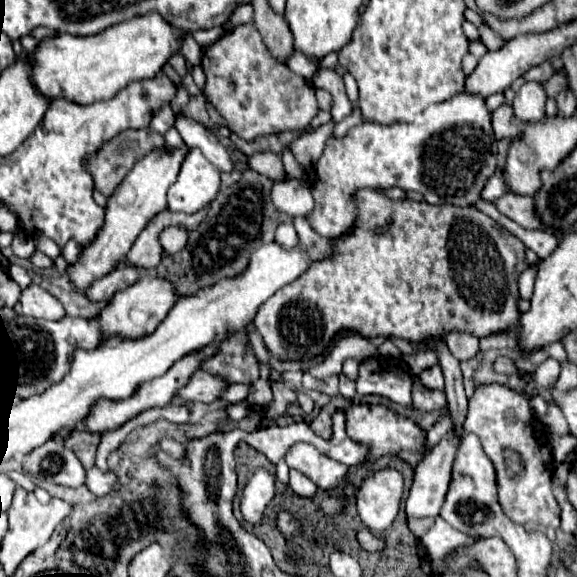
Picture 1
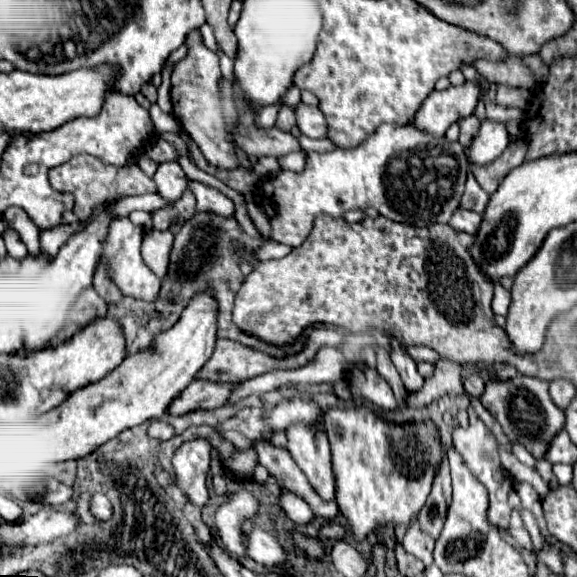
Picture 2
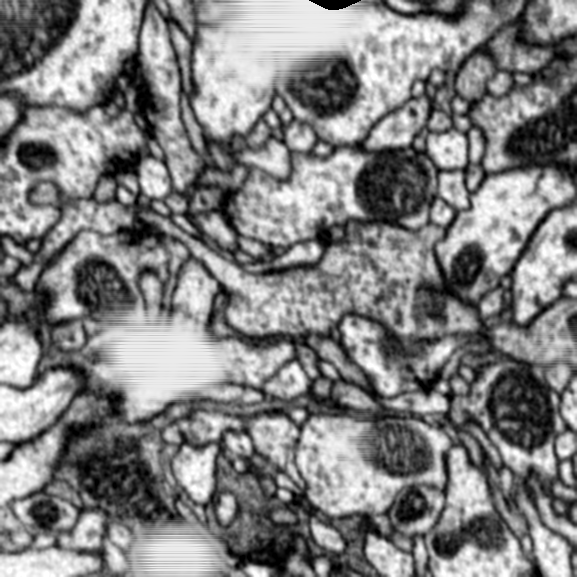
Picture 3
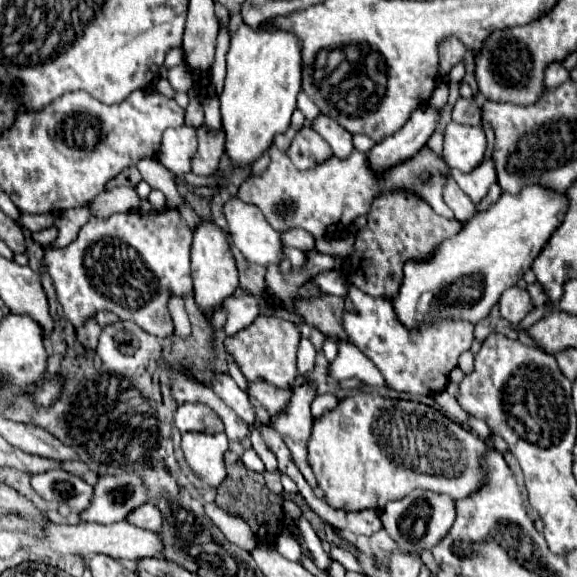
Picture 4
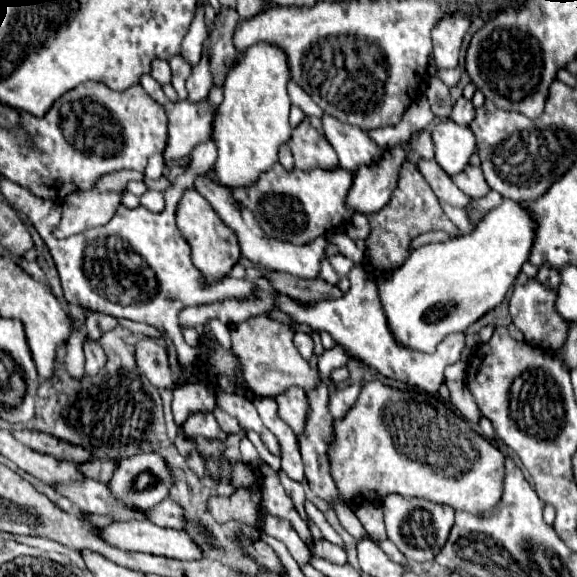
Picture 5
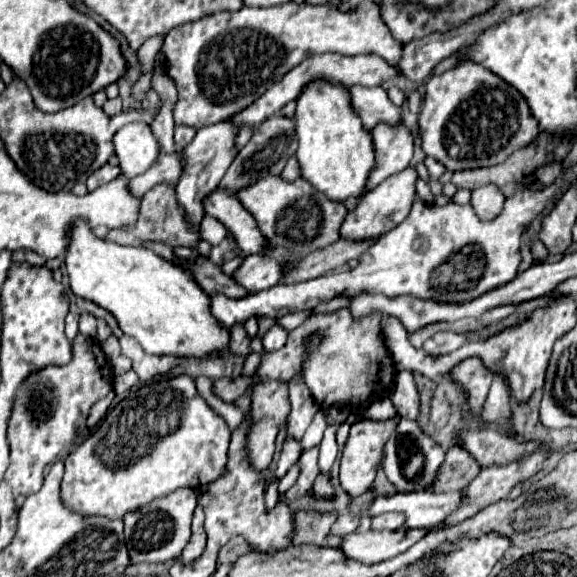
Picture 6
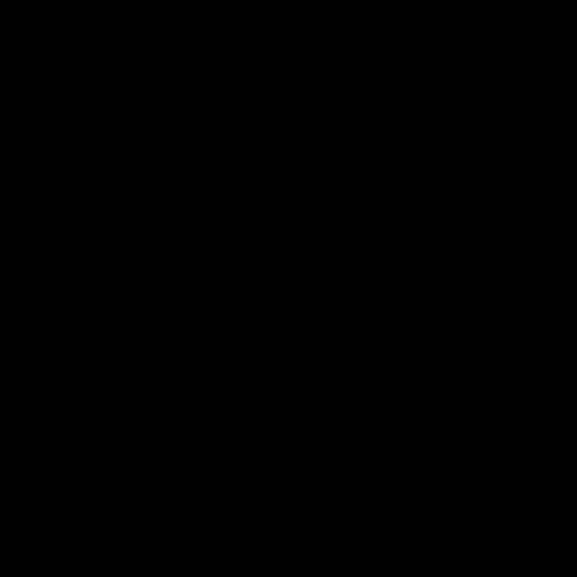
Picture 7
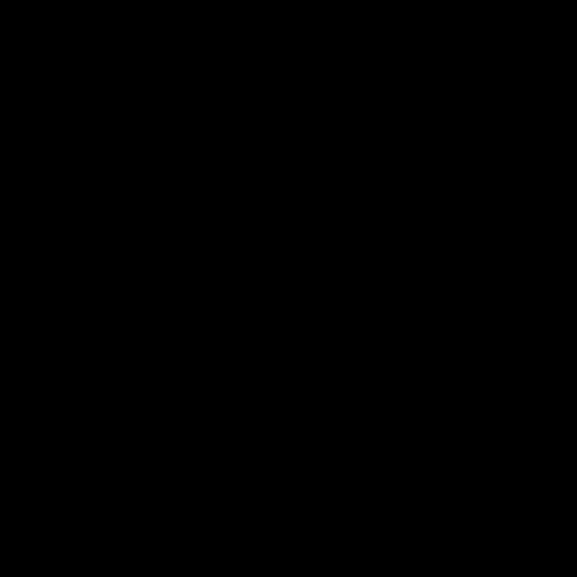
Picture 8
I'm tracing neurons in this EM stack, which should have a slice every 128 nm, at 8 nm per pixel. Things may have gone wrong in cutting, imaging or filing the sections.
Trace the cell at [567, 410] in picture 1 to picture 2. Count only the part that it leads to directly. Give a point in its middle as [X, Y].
[562, 450]

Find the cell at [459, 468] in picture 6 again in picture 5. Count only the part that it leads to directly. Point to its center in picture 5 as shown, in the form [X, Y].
[102, 471]

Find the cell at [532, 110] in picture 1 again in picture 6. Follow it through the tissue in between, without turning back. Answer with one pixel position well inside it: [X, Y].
[136, 146]

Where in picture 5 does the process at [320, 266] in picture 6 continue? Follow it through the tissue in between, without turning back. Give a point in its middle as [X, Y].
[302, 290]

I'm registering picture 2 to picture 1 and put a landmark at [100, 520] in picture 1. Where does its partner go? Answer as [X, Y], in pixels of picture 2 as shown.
[73, 543]

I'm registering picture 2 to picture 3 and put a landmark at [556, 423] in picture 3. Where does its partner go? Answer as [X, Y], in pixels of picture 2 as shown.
[561, 429]

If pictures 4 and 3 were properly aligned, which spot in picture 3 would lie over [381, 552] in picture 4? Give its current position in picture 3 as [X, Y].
[377, 551]

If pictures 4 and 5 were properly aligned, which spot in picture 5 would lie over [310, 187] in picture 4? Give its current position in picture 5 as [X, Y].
[310, 187]

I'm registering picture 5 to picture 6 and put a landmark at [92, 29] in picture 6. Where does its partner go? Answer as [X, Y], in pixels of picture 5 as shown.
[484, 29]

